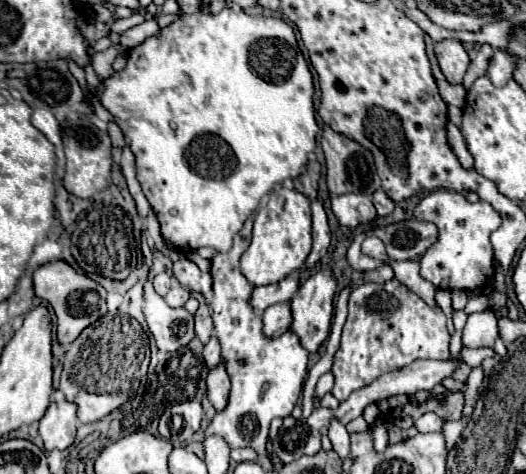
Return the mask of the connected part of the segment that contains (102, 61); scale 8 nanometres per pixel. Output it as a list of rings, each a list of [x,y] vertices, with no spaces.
[[[111,45],[109,49],[105,49],[105,51],[101,51],[101,53],[95,53],[93,55],[93,67],[95,67],[95,71],[97,71],[97,75],[99,77],[109,77],[111,73],[113,73],[113,69],[111,69],[111,61],[117,57],[117,55],[121,55],[123,53],[123,47],[121,45]]]

